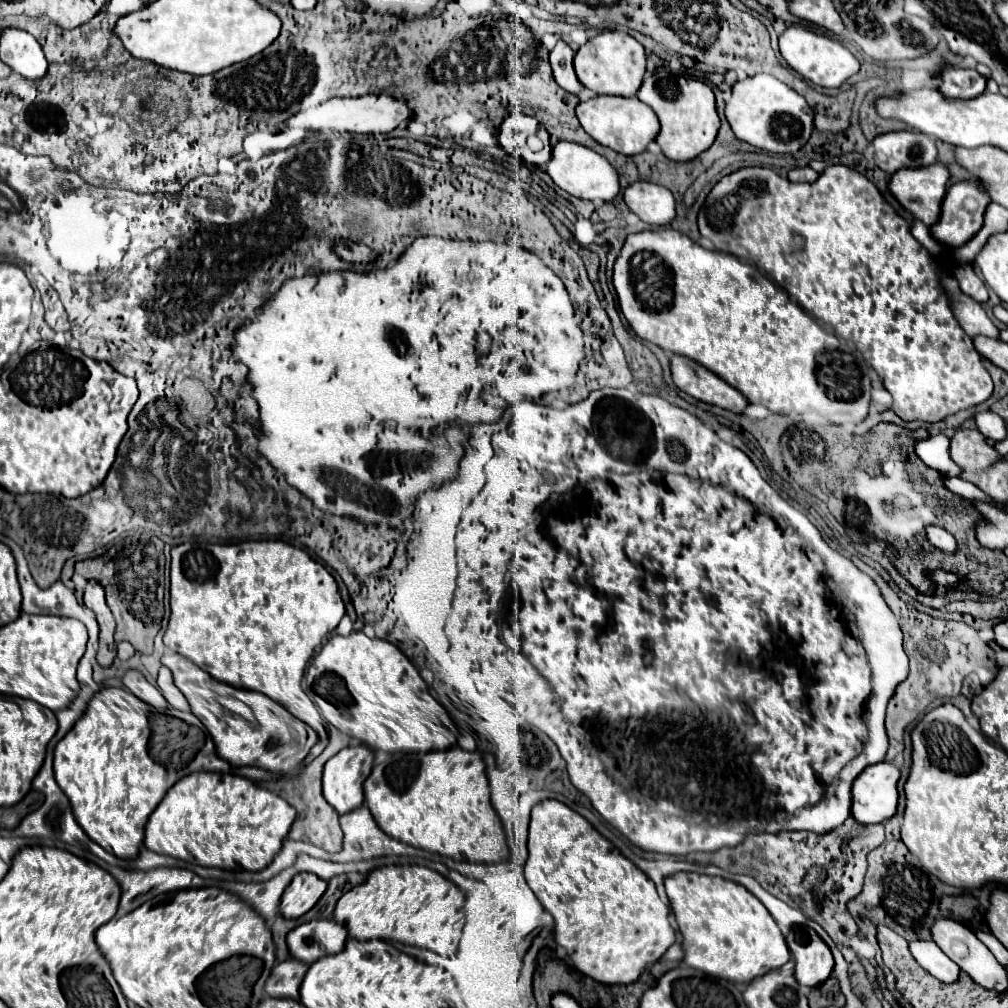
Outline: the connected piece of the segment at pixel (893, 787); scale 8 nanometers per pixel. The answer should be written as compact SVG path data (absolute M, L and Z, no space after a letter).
M891 763L867 767L853 783L851 815L861 825L885 823L897 811L899 769Z

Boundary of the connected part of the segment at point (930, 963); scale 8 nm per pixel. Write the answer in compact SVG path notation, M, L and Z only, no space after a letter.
M911 941L909 951L915 957L915 961L929 971L933 977L937 977L943 983L953 983L959 977L959 967L949 959L943 957L943 951L931 943L931 941Z

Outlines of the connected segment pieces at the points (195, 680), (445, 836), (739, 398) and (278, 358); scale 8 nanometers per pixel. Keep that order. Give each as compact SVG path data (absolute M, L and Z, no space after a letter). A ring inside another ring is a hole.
M167 651L163 655L163 665L169 667L169 671L173 673L173 681L179 687L179 691L187 697L191 711L203 721L203 725L211 733L217 755L221 759L225 759L233 767L255 765L255 767L263 767L269 771L287 773L289 777L299 773L297 765L309 753L309 749L317 743L317 735L309 737L311 733L305 723L291 717L291 713L287 713L287 709L283 709L279 703L271 701L267 695L259 695L257 691L249 691L249 689L235 689L235 685L215 681L207 671L195 667L183 655ZM219 697L233 697L233 699L243 701L247 707L251 707L251 711L255 715L255 723L243 719L241 715L227 711L219 703Z
M461 747L431 753L393 753L387 761L373 767L371 775L363 783L363 791L375 823L381 827L381 831L397 841L451 857L455 861L503 863L509 859L507 835L489 801L485 763L477 753Z
M671 355L671 377L681 391L699 401L719 405L735 413L743 413L747 405L747 399L737 389L689 357Z
M429 235L417 237L409 247L405 247L395 263L385 269L371 269L367 273L345 269L337 271L337 275L333 271L307 273L301 279L293 277L283 281L281 289L257 309L255 319L233 331L231 357L247 367L247 383L251 385L253 399L259 405L259 419L253 425L253 431L259 439L259 453L267 459L267 463L275 467L291 487L311 499L315 509L327 515L349 517L363 529L379 529L385 525L389 529L405 533L405 521L413 515L419 495L423 491L439 489L443 483L449 483L459 473L463 449L451 447L449 437L465 443L467 429L471 429L471 425L499 421L503 411L515 399L519 399L519 393L520 399L537 400L546 393L571 389L575 385L581 359L585 357L585 339L581 327L575 321L573 301L563 281L535 253L519 249L511 243L463 241ZM491 389L495 389L495 405L491 405ZM455 415L469 425L453 421Z

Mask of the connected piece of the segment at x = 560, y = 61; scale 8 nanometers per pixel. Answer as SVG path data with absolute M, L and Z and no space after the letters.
M559 41L555 45L555 49L551 51L551 67L553 67L553 75L555 75L555 81L569 93L579 93L583 89L583 85L579 83L575 71L573 71L573 49Z

